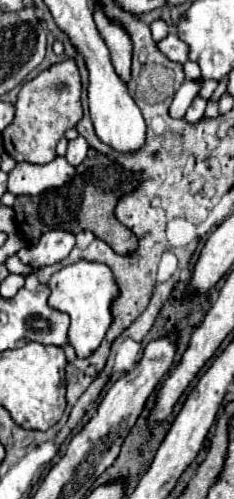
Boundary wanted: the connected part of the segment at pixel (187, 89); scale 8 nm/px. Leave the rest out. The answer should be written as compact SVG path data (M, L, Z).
M185 80L181 84L181 88L177 90L171 106L169 106L169 116L171 118L183 118L185 112L187 112L187 108L189 108L189 104L197 96L199 88L201 88L201 84L197 80Z

